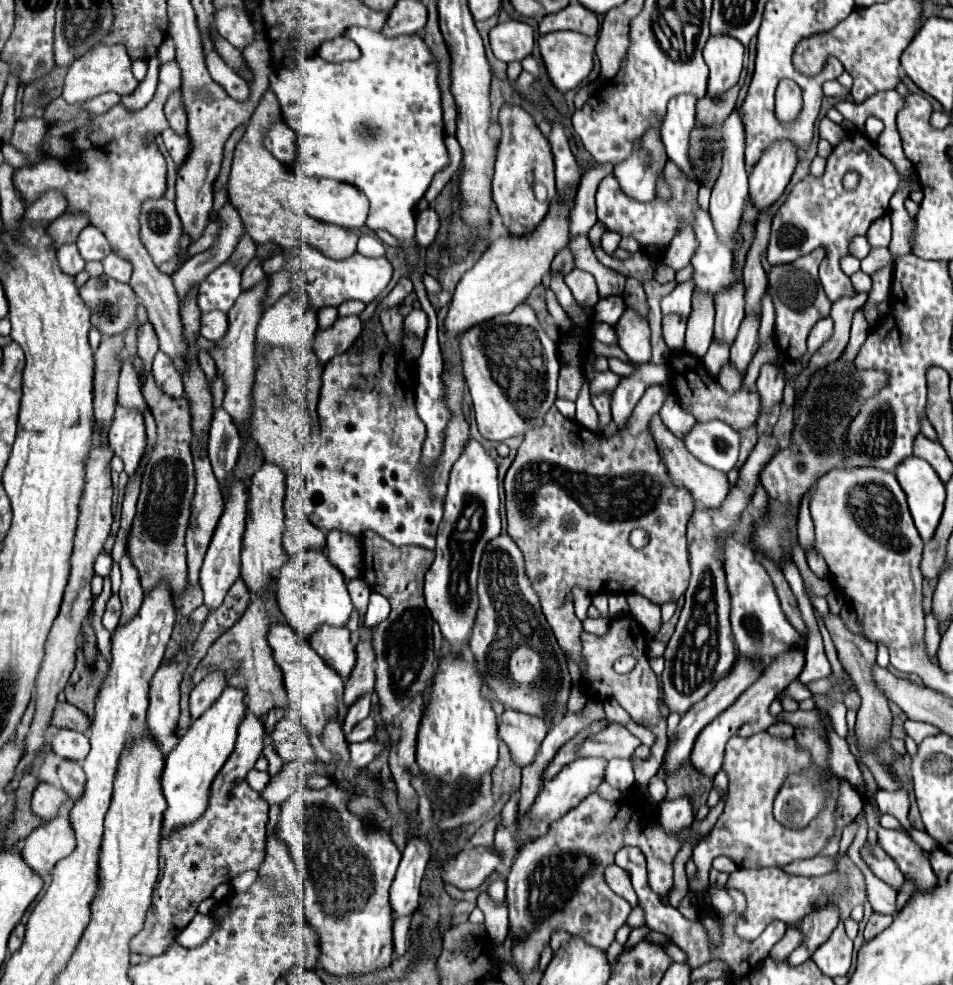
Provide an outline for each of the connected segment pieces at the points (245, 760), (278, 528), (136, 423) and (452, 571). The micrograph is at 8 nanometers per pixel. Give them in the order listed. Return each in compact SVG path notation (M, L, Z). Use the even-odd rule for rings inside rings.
M248 712L238 728L234 752L212 782L206 812L194 824L178 826L160 840L160 876L154 886L152 906L144 918L144 928L130 940L132 952L146 956L166 952L186 924L190 924L198 912L198 904L210 898L218 884L230 882L244 870L258 870L262 864L268 804L246 782L246 774L254 768L262 748L264 726Z
M264 464L250 482L248 488L248 516L246 516L246 534L242 546L242 578L250 592L264 592L266 584L278 576L278 570L288 560L282 548L284 534L284 474L274 464Z
M116 404L114 420L108 430L108 440L110 440L114 454L122 456L126 474L134 472L140 464L140 458L142 458L144 446L146 446L142 414L138 410Z
M470 438L462 456L454 464L444 498L444 518L438 528L436 560L426 572L424 598L432 618L440 624L450 654L460 654L464 640L470 636L478 612L478 566L484 546L500 534L500 498L498 498L498 466L484 448Z

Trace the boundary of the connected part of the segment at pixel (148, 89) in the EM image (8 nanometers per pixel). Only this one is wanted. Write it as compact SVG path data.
M154 54L150 60L148 60L148 74L146 78L138 84L138 88L128 94L128 96L122 96L122 106L126 110L138 110L138 108L144 108L154 92L156 92L156 84L158 84L158 72L160 72L160 60L158 60L158 54Z

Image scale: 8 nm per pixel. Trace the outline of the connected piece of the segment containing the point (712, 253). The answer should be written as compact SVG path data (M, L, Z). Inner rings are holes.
M702 208L696 210L694 232L700 242L700 248L692 258L692 266L694 266L692 278L696 290L710 292L712 296L716 296L720 290L730 288L730 284L734 284L730 244L722 244L718 240L712 220L708 212L704 212Z

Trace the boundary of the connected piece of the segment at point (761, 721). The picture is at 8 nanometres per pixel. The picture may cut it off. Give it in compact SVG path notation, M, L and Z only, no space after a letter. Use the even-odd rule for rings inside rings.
M798 644L792 652L784 652L782 656L778 656L774 662L770 662L770 668L766 668L762 672L762 676L748 688L744 690L738 700L726 708L718 718L714 718L696 738L696 744L692 748L692 764L706 776L716 776L716 772L720 770L722 766L722 758L724 758L724 746L726 742L732 738L732 736L742 736L742 738L748 738L748 736L754 736L758 732L764 732L768 726L772 726L774 722L788 722L792 726L814 726L818 724L820 720L820 714L818 710L812 710L812 712L780 712L778 716L772 716L768 706L770 702L778 696L778 692L782 692L792 680L798 678L798 674L802 672L804 668L804 646Z

